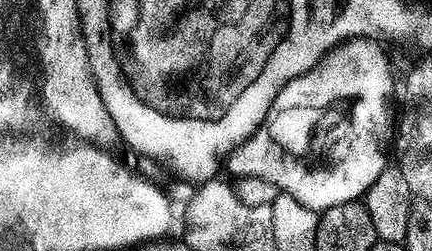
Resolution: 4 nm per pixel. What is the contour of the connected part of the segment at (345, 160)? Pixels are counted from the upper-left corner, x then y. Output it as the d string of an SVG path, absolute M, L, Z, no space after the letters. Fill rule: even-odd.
M357 37L349 41L344 41L342 45L336 45L319 64L311 68L307 73L302 73L297 79L293 79L284 87L277 95L277 99L271 105L271 114L267 120L260 126L258 132L254 134L246 142L239 146L234 153L227 159L225 163L226 172L232 173L232 178L240 177L256 177L257 179L269 179L269 183L273 183L279 188L280 194L297 199L297 203L301 203L307 209L322 211L329 207L337 207L341 203L349 203L350 201L358 201L369 191L369 187L373 187L373 183L377 183L377 177L381 175L381 171L389 168L389 150L393 145L393 113L391 117L391 92L396 92L397 81L395 85L395 77L391 74L391 61L387 58L387 53L379 45L378 40L370 37Z

